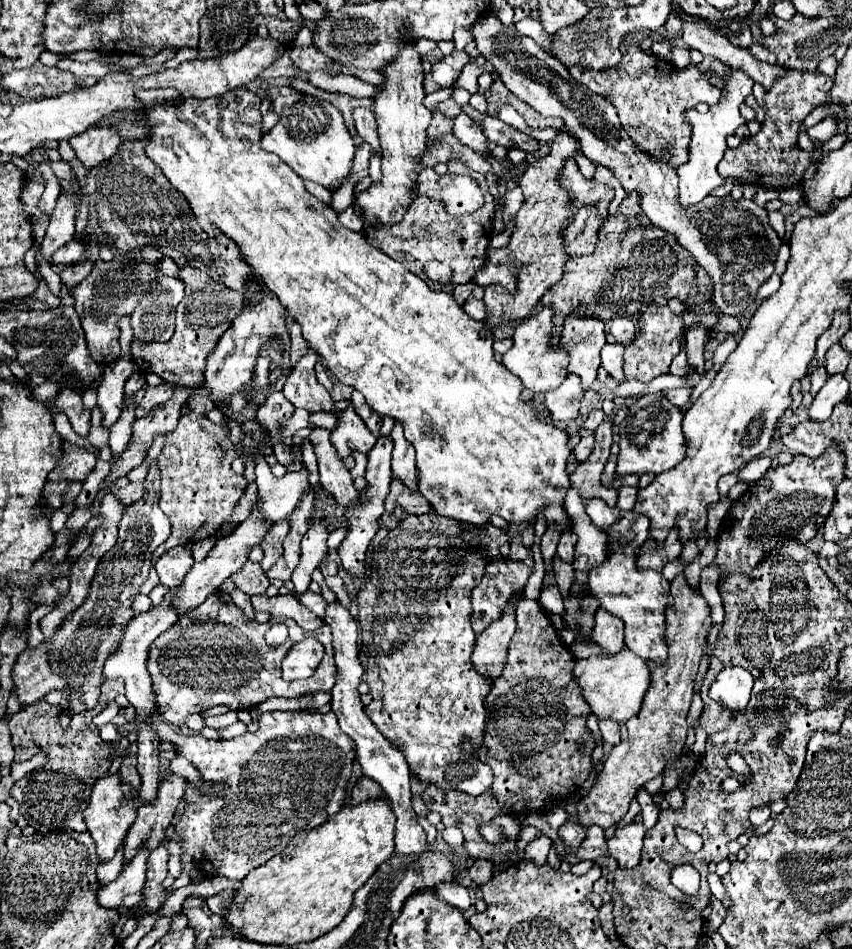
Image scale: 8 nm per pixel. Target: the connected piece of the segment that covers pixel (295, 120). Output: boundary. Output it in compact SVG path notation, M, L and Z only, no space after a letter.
M306 95L298 105L280 113L280 121L262 137L262 149L278 155L302 179L314 181L328 191L336 191L344 177L348 177L356 153L354 139L344 125L342 113L332 103L312 95Z

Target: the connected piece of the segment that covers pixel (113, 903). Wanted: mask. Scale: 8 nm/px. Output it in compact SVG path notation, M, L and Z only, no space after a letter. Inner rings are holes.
M142 849L122 869L116 881L108 883L98 891L98 905L106 909L132 909L142 901L142 883L146 869L148 851Z

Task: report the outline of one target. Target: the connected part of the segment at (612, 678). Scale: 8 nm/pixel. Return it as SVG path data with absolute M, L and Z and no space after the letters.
M622 649L620 653L608 657L592 655L588 659L578 659L574 667L574 679L598 721L614 719L618 723L626 723L640 711L646 685L650 683L650 669L646 667L644 659L638 659L638 655L634 655L630 649Z

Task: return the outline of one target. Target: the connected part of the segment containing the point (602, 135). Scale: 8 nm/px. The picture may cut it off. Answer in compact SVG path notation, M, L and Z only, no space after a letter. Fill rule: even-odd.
M484 15L472 25L472 31L478 51L492 61L504 85L540 115L562 119L564 129L578 139L582 155L594 165L608 167L628 195L638 193L640 207L648 219L656 227L672 233L676 241L694 255L698 265L706 269L714 281L714 305L722 313L738 315L756 301L758 287L774 273L774 261L782 245L764 207L748 199L734 201L730 197L718 199L712 195L694 207L682 207L678 201L676 169L634 147L610 101L582 87L582 83L574 83L568 69L558 59L544 53L530 37L520 35L514 25L512 33L504 33L500 19Z

